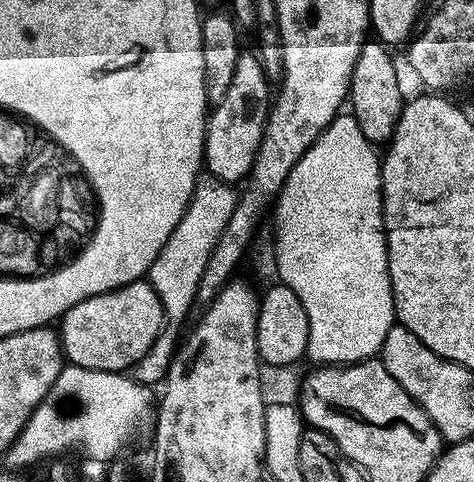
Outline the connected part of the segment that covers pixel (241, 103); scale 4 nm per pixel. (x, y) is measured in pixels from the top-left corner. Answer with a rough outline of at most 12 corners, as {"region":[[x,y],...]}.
{"region":[[241,52],[211,106],[203,164],[245,178],[259,145],[252,120],[270,97],[261,60]]}

